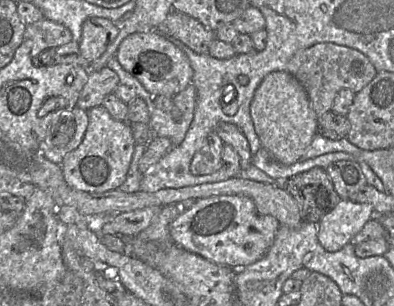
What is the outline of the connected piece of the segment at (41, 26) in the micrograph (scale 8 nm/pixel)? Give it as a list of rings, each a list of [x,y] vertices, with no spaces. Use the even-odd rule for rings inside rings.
[[[43,18],[26,26],[24,39],[32,41],[31,56],[38,58],[44,50],[65,45],[73,37],[64,25]]]

